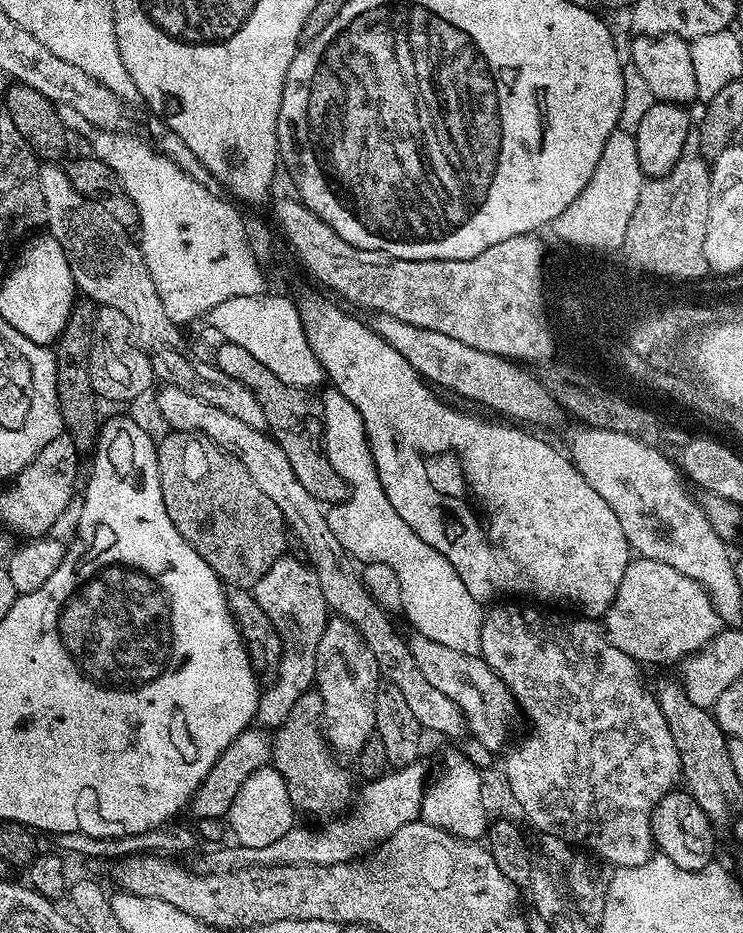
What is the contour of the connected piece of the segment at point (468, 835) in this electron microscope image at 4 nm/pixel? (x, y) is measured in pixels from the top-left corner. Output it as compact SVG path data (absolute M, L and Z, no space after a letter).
M448 752L444 756L445 776L440 776L436 781L424 788L424 797L421 798L419 819L430 826L438 826L450 834L463 840L477 842L485 839L490 815L484 809L484 784L476 773L476 768L460 752Z

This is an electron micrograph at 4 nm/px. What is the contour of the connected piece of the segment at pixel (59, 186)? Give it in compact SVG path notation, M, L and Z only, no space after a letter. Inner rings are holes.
M44 162L40 165L40 185L42 186L42 198L46 202L47 235L52 236L66 250L66 258L70 262L70 274L74 274L74 282L77 289L87 299L97 305L122 310L126 318L130 318L132 338L136 345L150 358L153 377L164 384L173 384L182 390L190 390L194 398L202 398L202 402L210 402L212 406L218 406L220 410L226 410L234 418L242 418L251 428L263 429L264 408L258 402L258 398L242 382L230 378L230 374L222 374L215 364L198 362L191 349L189 341L184 340L181 325L174 323L162 306L162 298L158 298L158 290L154 286L154 278L150 278L150 270L146 270L144 256L140 253L140 245L135 239L127 240L126 230L109 214L103 206L98 206L90 198L78 194L74 190L74 182L70 182L67 171L59 163Z

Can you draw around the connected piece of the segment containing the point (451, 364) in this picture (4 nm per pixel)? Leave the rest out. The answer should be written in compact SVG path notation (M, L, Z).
M385 312L371 313L366 323L378 335L386 338L386 342L390 342L390 346L394 346L394 350L398 350L398 354L402 354L402 358L406 358L406 362L414 366L417 374L431 385L446 387L516 422L533 420L536 424L552 424L562 415L560 405L548 393L544 381L539 375L532 373L531 376L524 369L527 367L519 363L489 352L474 350L474 346L466 346L466 342L458 342L458 338L438 334L438 330L422 330L422 326L410 326L410 322L402 322Z

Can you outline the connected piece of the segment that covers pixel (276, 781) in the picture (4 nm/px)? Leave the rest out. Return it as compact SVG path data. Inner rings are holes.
M271 766L254 770L246 782L242 782L242 790L238 790L234 802L230 802L230 810L226 817L228 828L237 845L242 847L262 847L275 842L294 826L294 818L298 813L290 802L290 794L286 791L286 782L282 782L282 774Z

